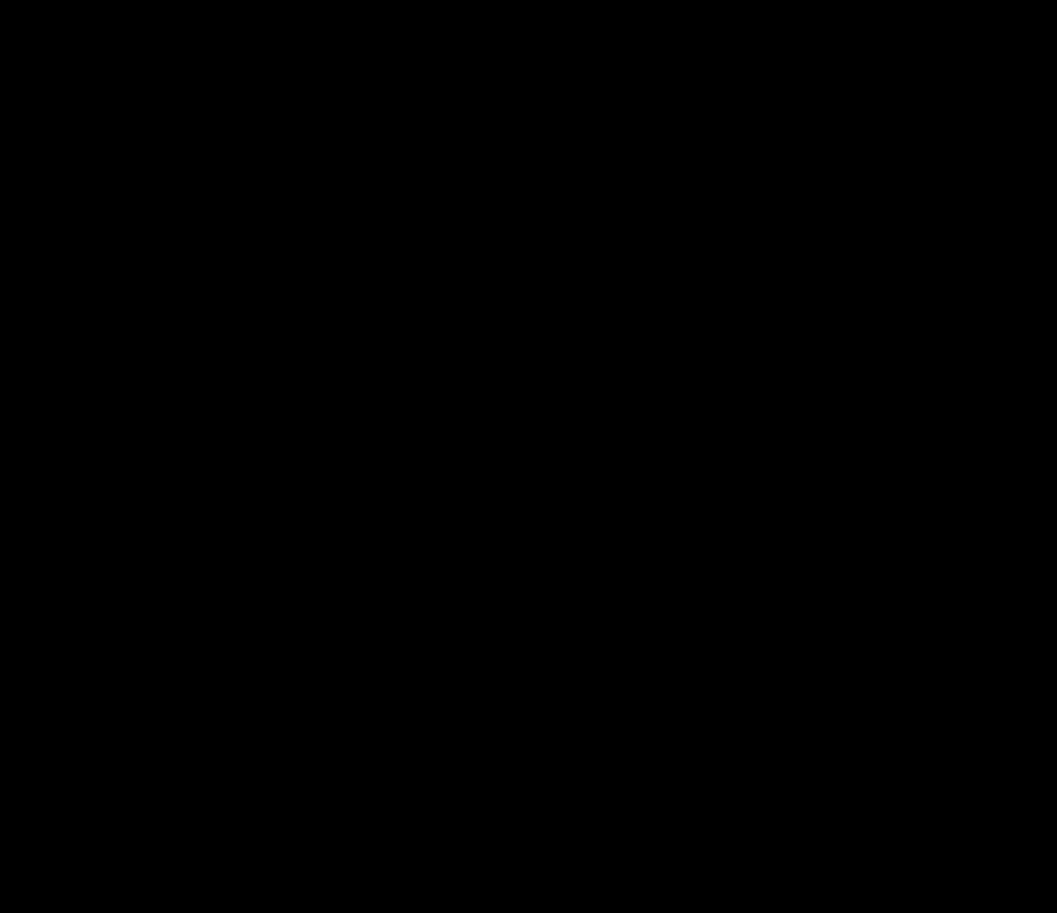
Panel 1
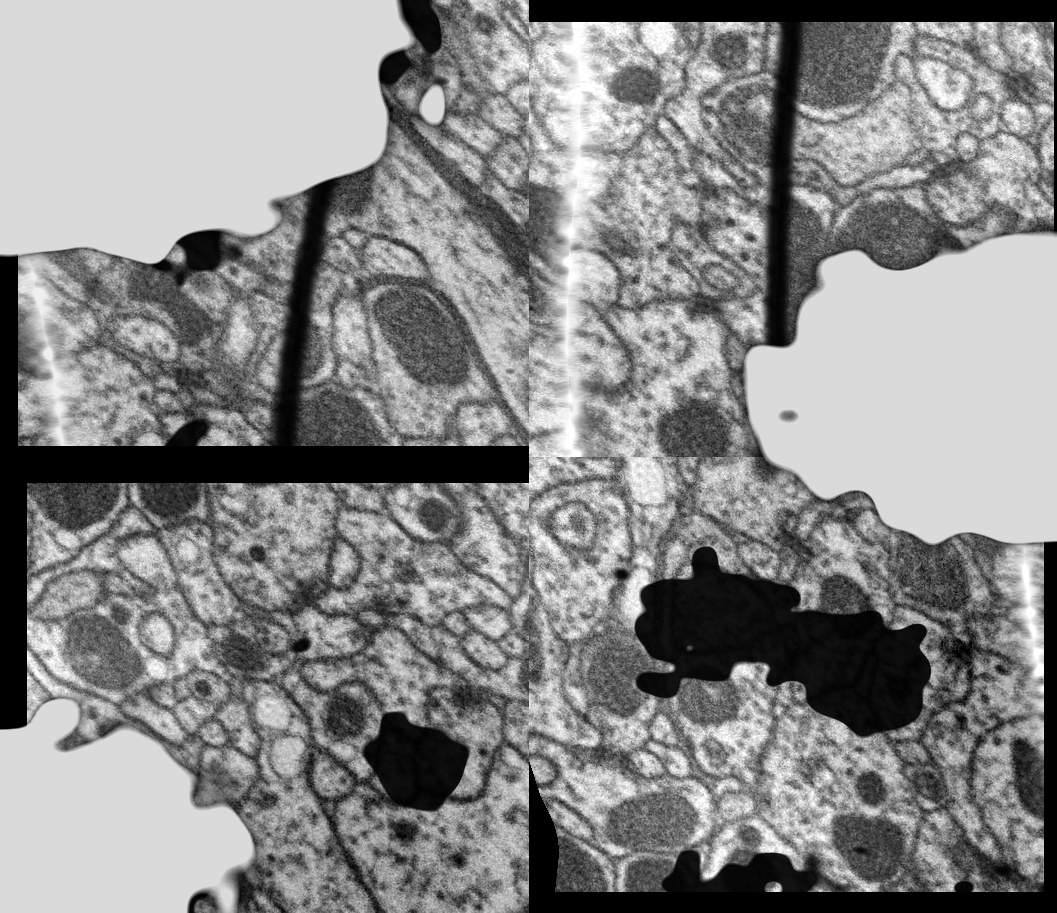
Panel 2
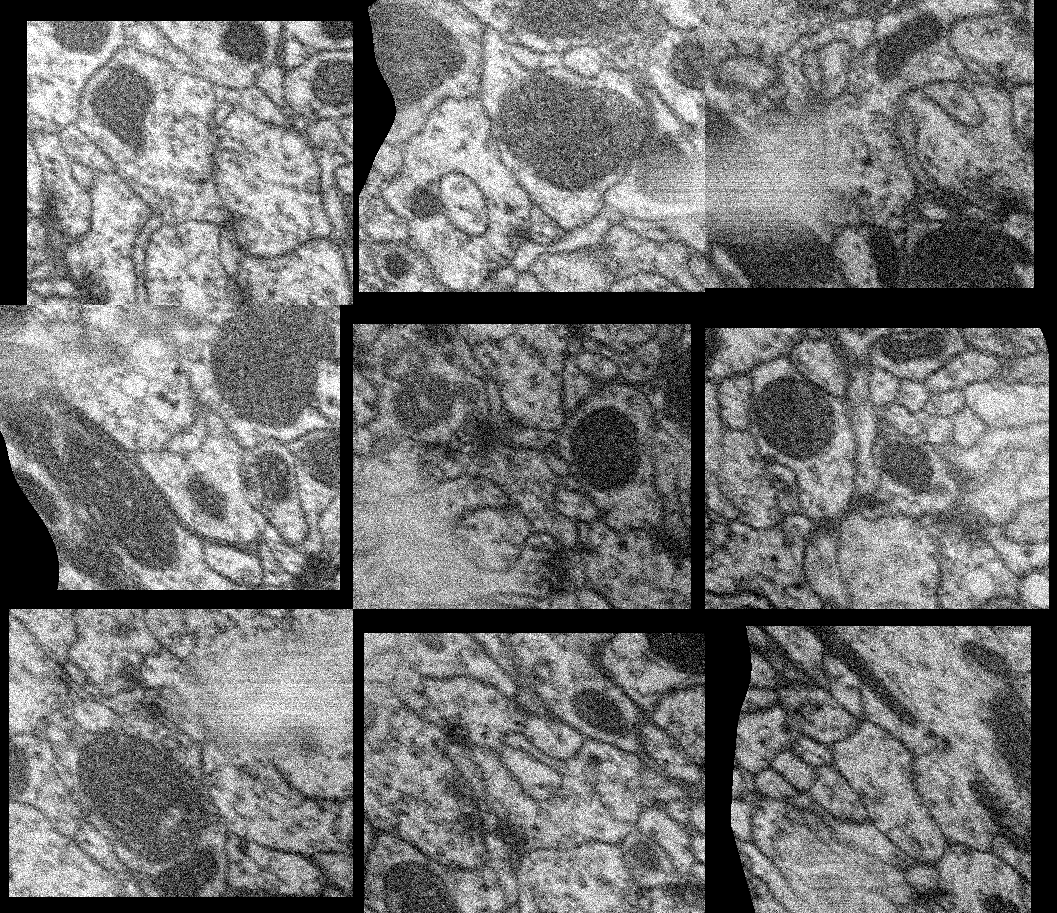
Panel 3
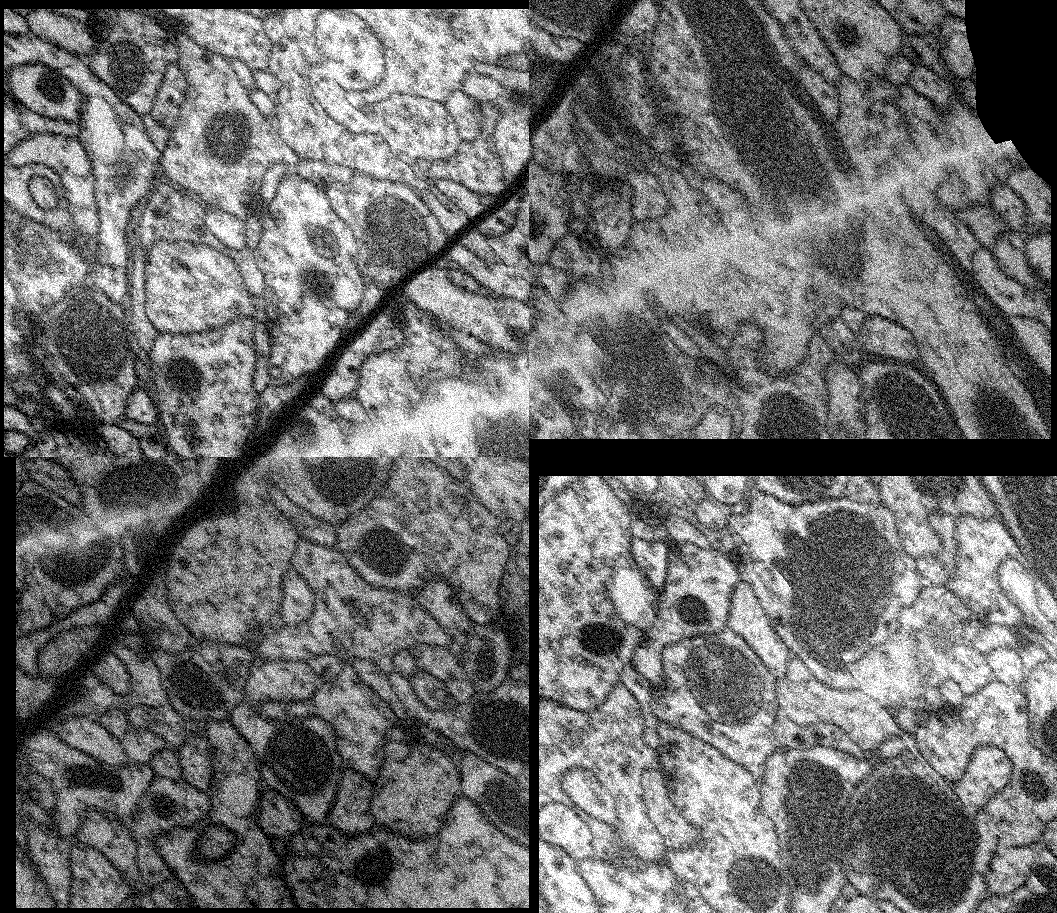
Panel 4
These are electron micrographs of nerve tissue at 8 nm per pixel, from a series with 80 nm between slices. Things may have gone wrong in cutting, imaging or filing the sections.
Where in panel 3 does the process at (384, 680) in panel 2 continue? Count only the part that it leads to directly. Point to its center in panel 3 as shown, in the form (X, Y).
(742, 479)

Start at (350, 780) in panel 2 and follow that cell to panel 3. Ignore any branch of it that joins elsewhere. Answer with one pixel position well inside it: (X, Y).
(817, 361)

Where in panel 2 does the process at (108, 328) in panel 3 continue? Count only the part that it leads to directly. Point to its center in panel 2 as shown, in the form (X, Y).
(1017, 114)

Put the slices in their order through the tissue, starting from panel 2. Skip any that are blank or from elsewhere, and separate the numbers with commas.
2, 4, 3

